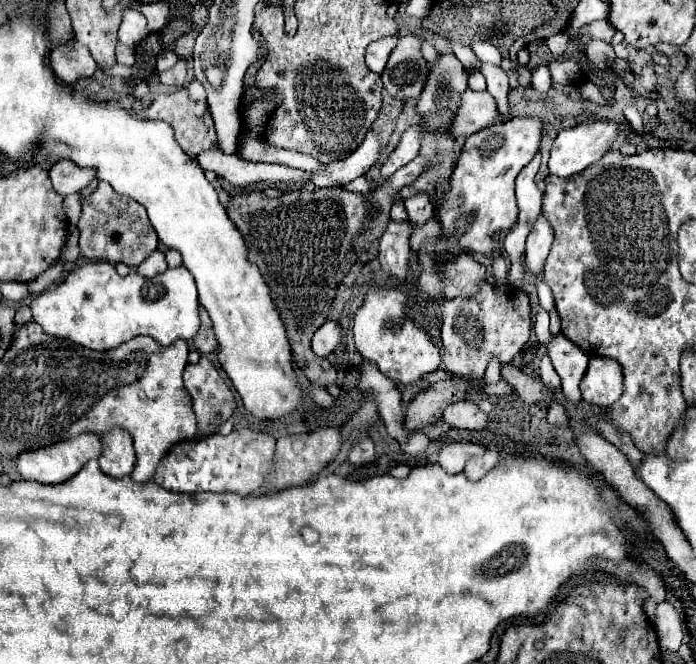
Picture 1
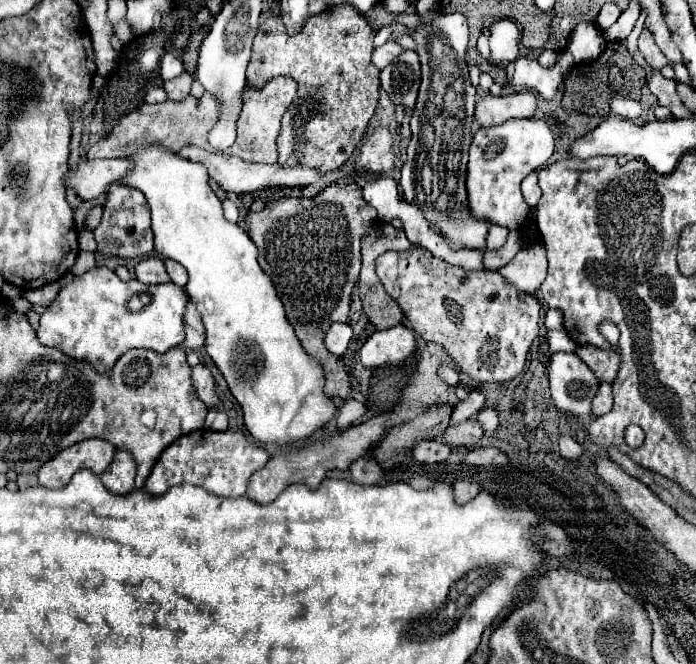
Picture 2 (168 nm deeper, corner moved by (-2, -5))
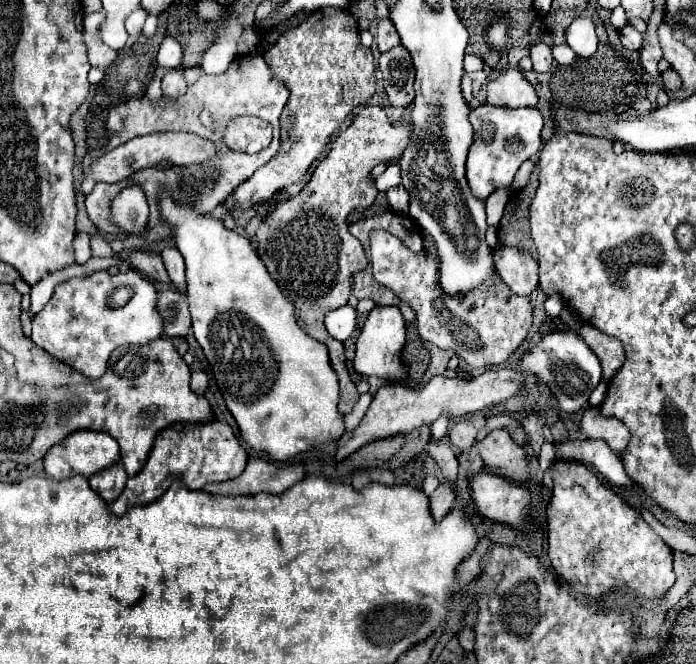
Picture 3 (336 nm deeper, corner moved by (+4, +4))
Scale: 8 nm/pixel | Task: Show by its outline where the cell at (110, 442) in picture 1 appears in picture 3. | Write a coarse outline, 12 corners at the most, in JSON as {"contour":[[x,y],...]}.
{"contour":[[122,463],[94,473],[90,487],[108,503],[126,487]]}

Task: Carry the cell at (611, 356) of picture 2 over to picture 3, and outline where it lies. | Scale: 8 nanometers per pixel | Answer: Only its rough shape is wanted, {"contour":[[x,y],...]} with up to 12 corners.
{"contour":[[592,325],[580,327],[582,341],[594,351],[608,383],[624,363],[616,337]]}

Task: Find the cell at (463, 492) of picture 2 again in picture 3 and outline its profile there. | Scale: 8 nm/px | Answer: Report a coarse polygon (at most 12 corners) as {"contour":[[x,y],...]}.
{"contour":[[442,481],[430,495],[430,511],[440,521],[454,507],[454,485]]}

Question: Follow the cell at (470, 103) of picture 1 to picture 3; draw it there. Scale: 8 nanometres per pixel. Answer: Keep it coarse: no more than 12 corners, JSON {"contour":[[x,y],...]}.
{"contour":[[520,69],[488,83],[486,103],[536,107],[538,95]]}

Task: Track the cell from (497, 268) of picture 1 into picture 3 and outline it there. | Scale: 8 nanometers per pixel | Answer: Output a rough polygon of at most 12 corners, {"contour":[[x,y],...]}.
{"contour":[[508,191],[492,193],[486,199],[488,225],[500,225]]}

